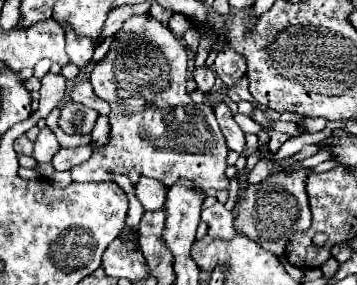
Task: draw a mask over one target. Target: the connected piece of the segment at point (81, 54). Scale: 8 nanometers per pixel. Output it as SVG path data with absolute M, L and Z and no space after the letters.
M61 24L65 28L65 40L67 40L67 56L73 64L77 64L81 70L91 62L93 58L93 40L87 40L85 36L75 36L67 24Z

